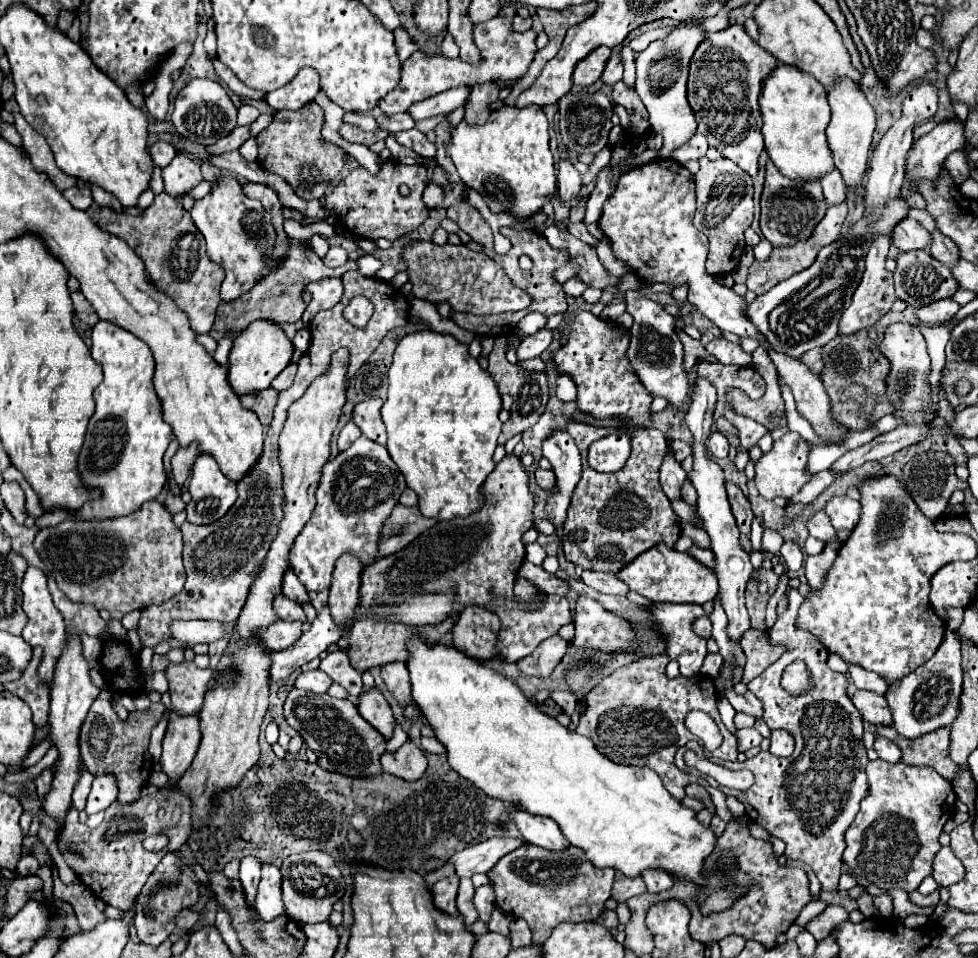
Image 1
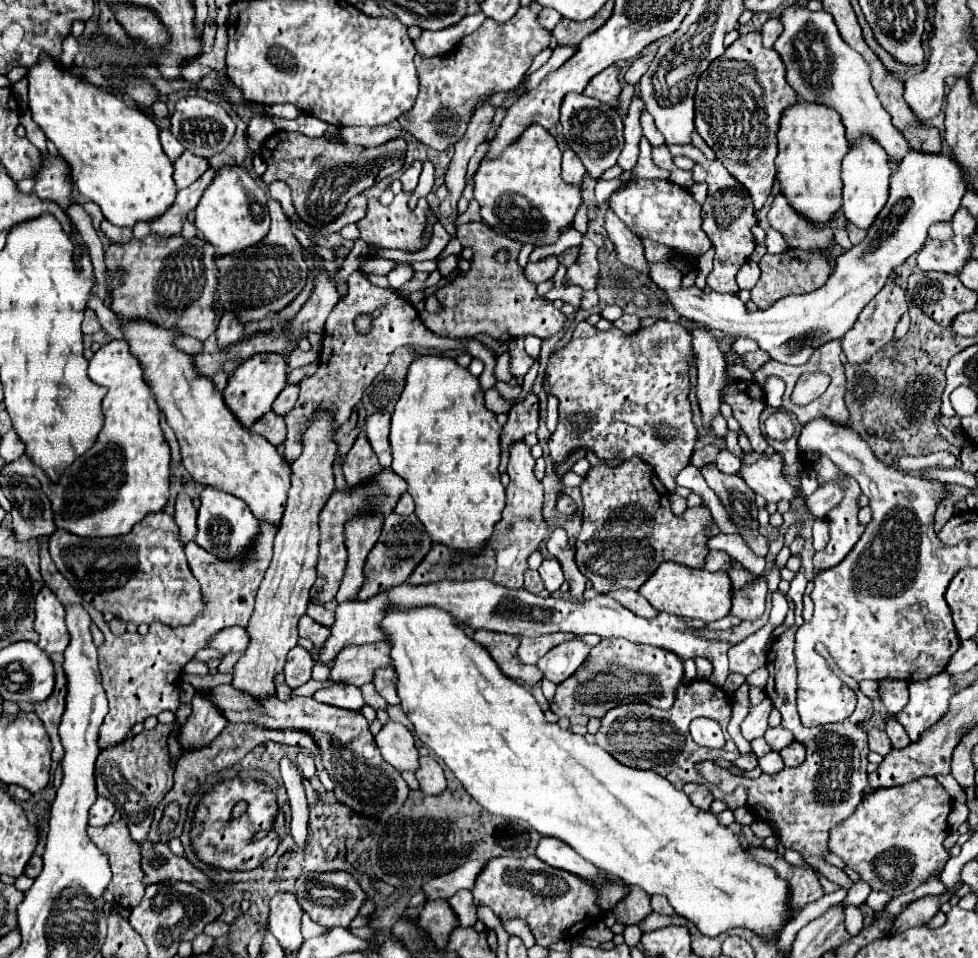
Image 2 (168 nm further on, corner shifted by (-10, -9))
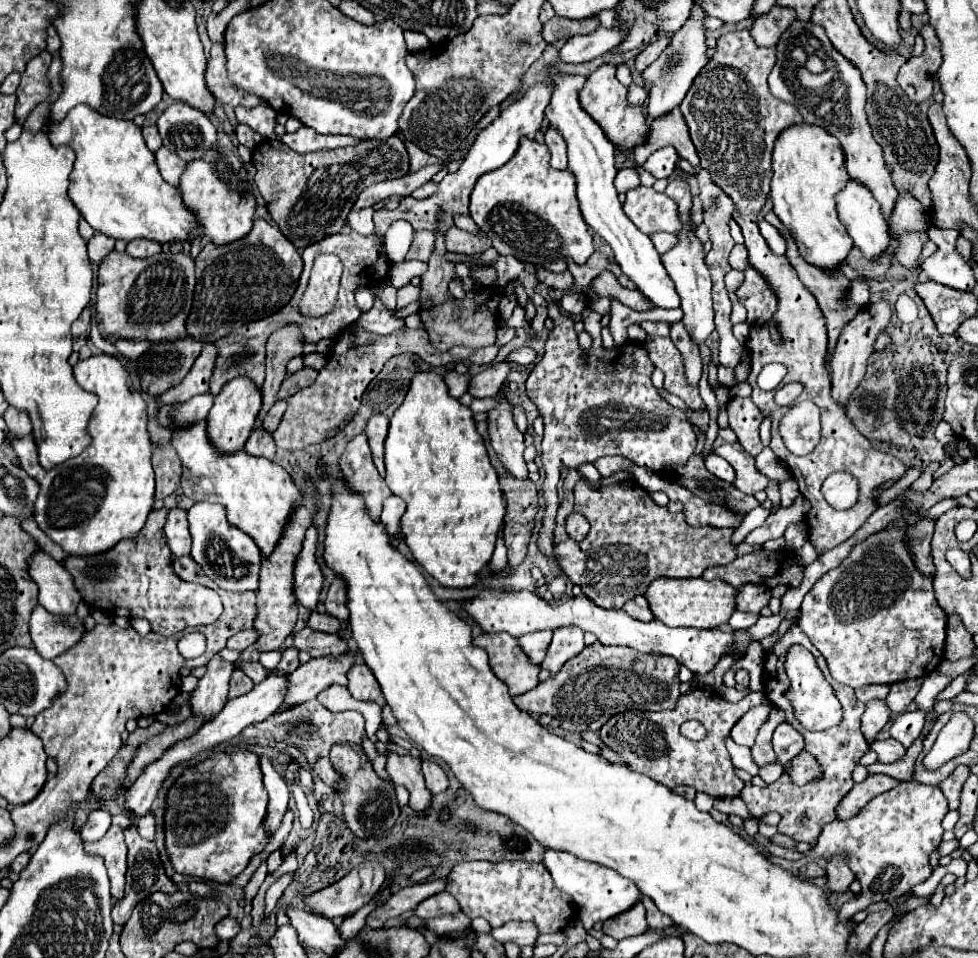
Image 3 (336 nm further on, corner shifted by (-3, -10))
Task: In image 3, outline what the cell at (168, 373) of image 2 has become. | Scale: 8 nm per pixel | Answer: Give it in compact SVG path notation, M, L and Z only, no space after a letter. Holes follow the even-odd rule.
M207 420L189 424L189 426L169 426L171 430L171 444L177 450L183 476L181 476L181 490L193 502L217 502L225 506L227 520L249 534L257 546L261 548L263 556L273 552L275 542L279 542L283 524L293 512L293 506L301 502L301 494L291 480L291 476L273 460L251 456L245 450L237 450L233 454L219 452L213 442L209 442L207 434Z

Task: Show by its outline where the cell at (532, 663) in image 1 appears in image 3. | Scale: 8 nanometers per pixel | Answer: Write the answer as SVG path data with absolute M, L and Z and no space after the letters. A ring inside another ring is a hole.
M565 628L565 630L555 630L553 640L549 644L547 656L541 662L541 670L549 670L551 676L557 674L567 660L573 656L581 654L585 648L583 642L583 632L577 628Z

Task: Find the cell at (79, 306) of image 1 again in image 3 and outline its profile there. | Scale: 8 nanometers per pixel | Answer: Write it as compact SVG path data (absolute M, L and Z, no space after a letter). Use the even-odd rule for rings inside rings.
M85 308L85 310L81 312L81 316L79 316L79 318L73 322L73 326L71 326L73 336L83 336L83 334L87 334L89 322L91 322L91 314L89 314L89 308Z

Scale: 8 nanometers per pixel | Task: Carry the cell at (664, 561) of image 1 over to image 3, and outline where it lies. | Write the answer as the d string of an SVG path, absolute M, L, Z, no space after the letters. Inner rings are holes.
M655 578L645 598L651 606L651 612L657 620L667 626L693 626L693 628L715 628L725 624L735 612L737 588L721 580L703 580L703 578Z

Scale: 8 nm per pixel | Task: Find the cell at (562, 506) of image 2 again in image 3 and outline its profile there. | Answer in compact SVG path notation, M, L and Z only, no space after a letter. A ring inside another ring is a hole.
M571 512L567 516L567 534L571 538L575 538L575 540L581 540L581 538L585 538L587 532L589 532L587 518L583 514L579 514L579 512Z

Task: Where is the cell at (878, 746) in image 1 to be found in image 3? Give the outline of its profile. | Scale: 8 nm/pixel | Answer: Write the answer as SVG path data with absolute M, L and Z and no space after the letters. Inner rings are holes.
M873 700L867 704L867 710L863 714L863 722L861 722L861 732L865 736L865 740L871 744L877 740L879 730L887 724L887 720L891 718L891 712L887 708L885 702L881 700Z

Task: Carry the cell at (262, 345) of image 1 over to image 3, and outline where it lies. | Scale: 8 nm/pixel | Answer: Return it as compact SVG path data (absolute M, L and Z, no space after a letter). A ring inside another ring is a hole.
M233 378L229 380L223 390L215 396L215 404L207 416L207 432L215 448L221 452L237 452L245 446L245 440L249 438L255 420L261 410L261 388L251 378Z

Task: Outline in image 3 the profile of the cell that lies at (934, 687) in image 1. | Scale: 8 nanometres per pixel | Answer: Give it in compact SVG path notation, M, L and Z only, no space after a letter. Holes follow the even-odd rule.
M913 710L913 712L905 712L901 716L897 716L891 724L891 736L895 740L899 740L905 748L909 748L913 744L913 740L921 734L925 722L925 714L921 710Z

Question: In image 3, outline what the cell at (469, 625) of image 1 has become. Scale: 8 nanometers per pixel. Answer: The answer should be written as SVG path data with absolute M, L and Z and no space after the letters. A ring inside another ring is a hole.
M481 634L473 638L473 644L487 650L491 670L509 686L511 696L529 692L539 684L539 666L531 664L529 658L525 658L525 652L521 650L517 638L511 634Z

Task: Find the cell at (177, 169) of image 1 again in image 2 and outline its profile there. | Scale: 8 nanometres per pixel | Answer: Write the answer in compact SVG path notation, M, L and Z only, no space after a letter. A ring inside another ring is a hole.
M184 151L182 157L178 157L174 161L174 181L178 189L188 187L190 183L194 183L204 171L208 169L208 161L202 157L196 157L194 153Z

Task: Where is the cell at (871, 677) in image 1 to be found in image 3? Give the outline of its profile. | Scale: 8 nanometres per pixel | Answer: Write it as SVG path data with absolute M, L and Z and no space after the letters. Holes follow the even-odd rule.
M915 678L915 680L903 680L903 682L891 684L891 692L889 692L885 702L887 702L893 716L907 710L907 706L915 700L915 696L921 688L921 682L923 682L921 678Z

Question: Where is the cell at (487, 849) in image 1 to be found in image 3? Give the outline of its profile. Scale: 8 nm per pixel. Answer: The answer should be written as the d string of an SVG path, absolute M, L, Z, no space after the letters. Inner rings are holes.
M433 878L433 880L425 880L425 882L419 882L419 884L413 884L413 886L405 886L401 888L399 892L391 894L391 898L375 908L369 918L367 918L367 926L369 928L381 928L385 920L389 918L395 918L403 912L409 912L409 910L415 910L423 900L443 892L449 884L449 878Z

